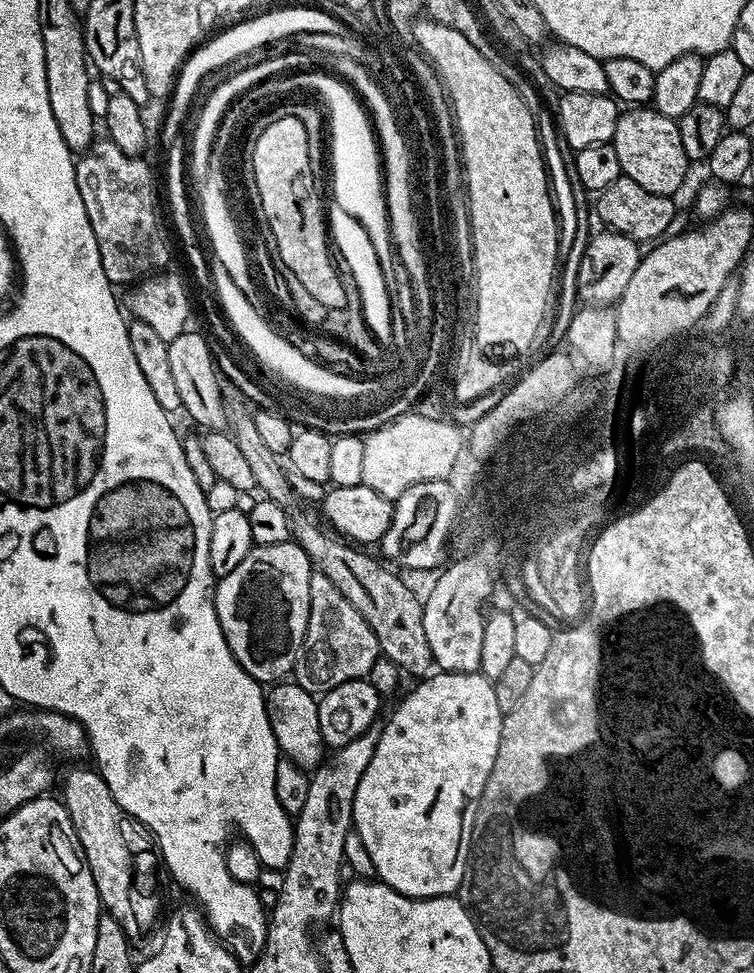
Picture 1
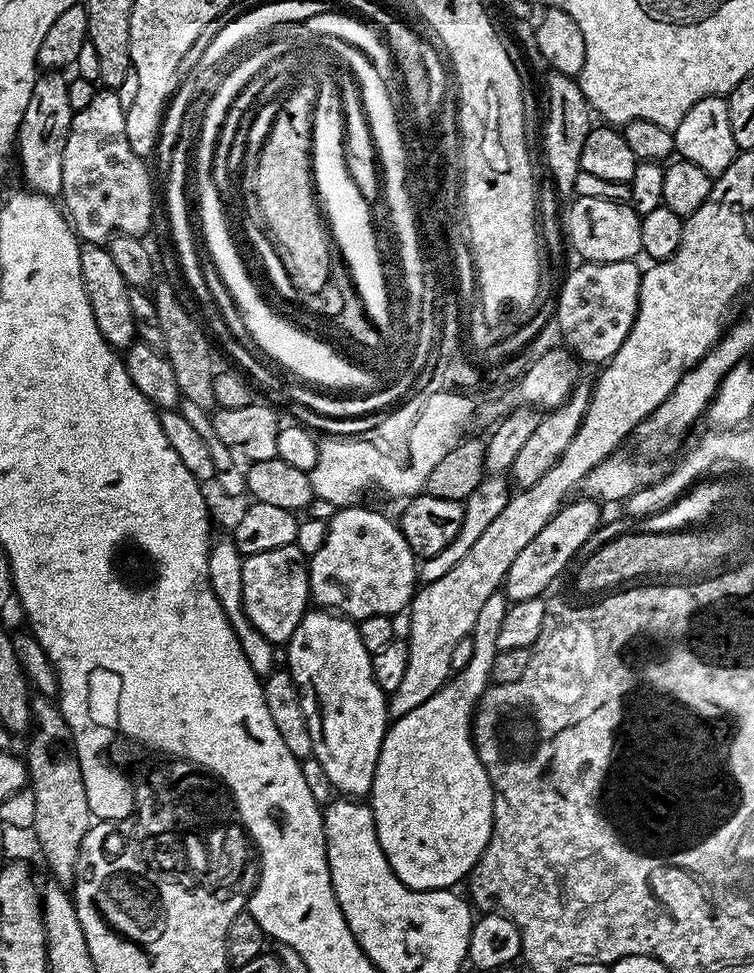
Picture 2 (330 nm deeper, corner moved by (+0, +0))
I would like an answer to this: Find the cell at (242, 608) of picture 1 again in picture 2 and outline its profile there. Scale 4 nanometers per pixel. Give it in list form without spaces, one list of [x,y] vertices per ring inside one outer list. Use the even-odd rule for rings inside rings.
[[[295,544],[278,546],[278,550],[262,550],[262,554],[243,557],[242,602],[246,618],[274,646],[287,645],[310,608],[308,560]]]

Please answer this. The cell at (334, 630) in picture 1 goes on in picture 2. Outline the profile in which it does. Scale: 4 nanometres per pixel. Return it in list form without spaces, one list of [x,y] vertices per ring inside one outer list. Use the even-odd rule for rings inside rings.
[[[349,506],[333,511],[328,520],[326,538],[321,549],[308,560],[308,586],[310,596],[321,609],[335,610],[353,622],[375,616],[395,617],[412,603],[418,591],[418,557],[410,550],[410,542],[402,534],[399,523],[372,508]]]

